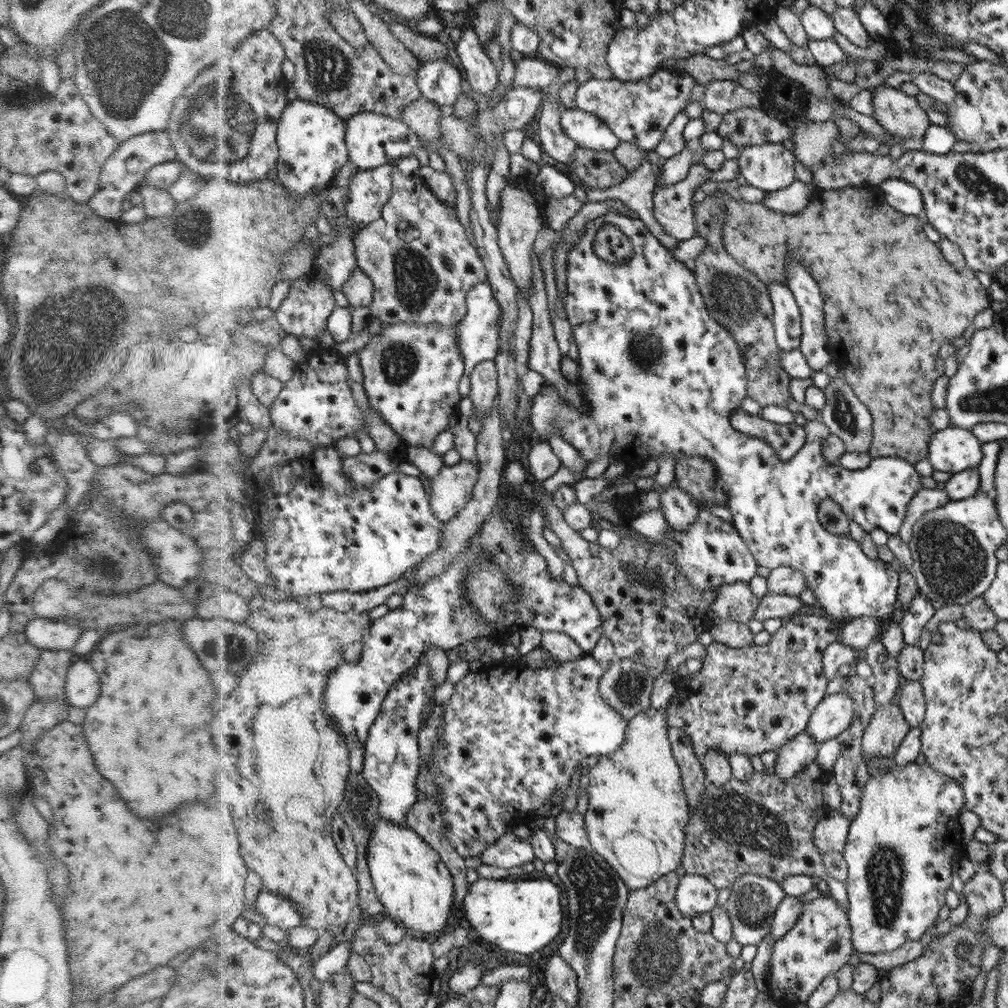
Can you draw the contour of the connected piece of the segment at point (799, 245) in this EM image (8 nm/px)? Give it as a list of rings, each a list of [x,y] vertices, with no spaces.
[[[864,184],[854,187],[848,186],[844,188],[836,188],[834,190],[821,190],[804,210],[797,215],[774,216],[772,209],[766,207],[764,203],[738,201],[730,197],[726,191],[715,189],[712,186],[708,187],[710,195],[714,196],[716,206],[723,210],[728,223],[728,232],[724,232],[724,236],[728,236],[728,253],[731,256],[736,256],[736,260],[740,260],[740,264],[744,268],[752,268],[756,276],[764,276],[764,284],[770,282],[780,282],[774,276],[786,276],[786,265],[774,264],[774,242],[776,238],[784,238],[786,236],[786,248],[788,255],[796,258],[801,262],[802,266],[816,276],[816,280],[820,280],[820,288],[824,288],[824,304],[828,304],[828,320],[826,320],[826,328],[828,329],[828,339],[832,340],[832,346],[842,346],[842,348],[834,348],[832,354],[840,360],[842,368],[844,368],[844,378],[851,385],[854,394],[860,399],[870,411],[873,418],[873,438],[872,445],[868,454],[872,459],[896,456],[902,457],[903,460],[916,465],[918,462],[927,459],[930,452],[930,435],[935,432],[935,426],[932,425],[931,414],[935,410],[935,402],[932,397],[932,391],[935,388],[935,382],[944,373],[945,360],[940,358],[939,350],[942,345],[950,342],[950,338],[958,338],[968,326],[973,324],[974,318],[978,312],[982,312],[989,307],[990,295],[989,290],[978,281],[977,272],[972,268],[964,268],[962,271],[957,271],[942,255],[939,244],[932,242],[924,233],[923,216],[908,216],[898,212],[892,205],[888,204],[885,199],[883,189],[878,185]]]

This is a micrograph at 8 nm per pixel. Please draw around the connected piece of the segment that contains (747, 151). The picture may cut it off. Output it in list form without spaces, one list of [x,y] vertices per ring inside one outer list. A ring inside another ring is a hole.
[[[764,143],[760,145],[745,146],[738,156],[739,174],[744,176],[750,186],[760,188],[766,192],[774,192],[790,187],[795,182],[794,163],[798,157],[787,150],[782,143]]]

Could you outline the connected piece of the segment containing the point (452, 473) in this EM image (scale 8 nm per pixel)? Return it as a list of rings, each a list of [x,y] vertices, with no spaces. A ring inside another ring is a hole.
[[[464,461],[456,466],[445,466],[432,483],[431,506],[443,524],[451,523],[474,498],[479,481],[478,464]]]

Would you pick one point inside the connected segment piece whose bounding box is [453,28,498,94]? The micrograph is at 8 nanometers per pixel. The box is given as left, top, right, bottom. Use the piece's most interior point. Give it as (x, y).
(480, 74)

